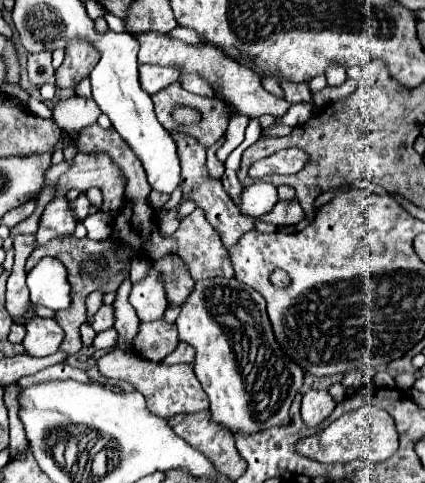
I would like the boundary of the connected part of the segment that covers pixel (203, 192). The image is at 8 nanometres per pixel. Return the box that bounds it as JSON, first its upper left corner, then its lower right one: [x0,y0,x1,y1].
[173,135,259,249]

